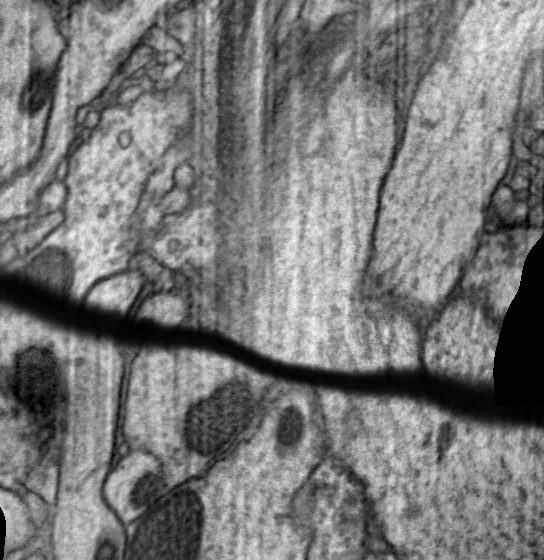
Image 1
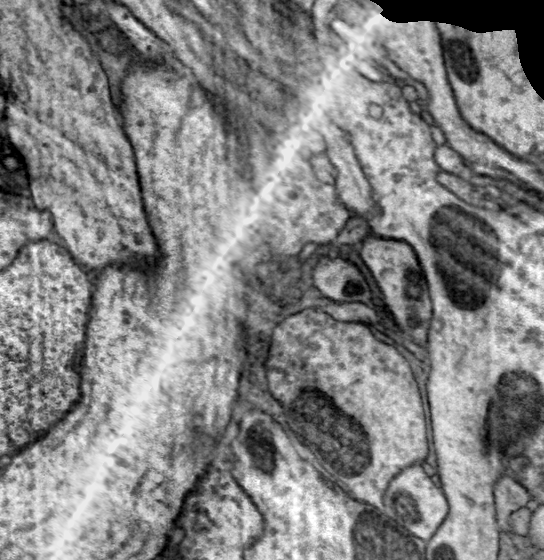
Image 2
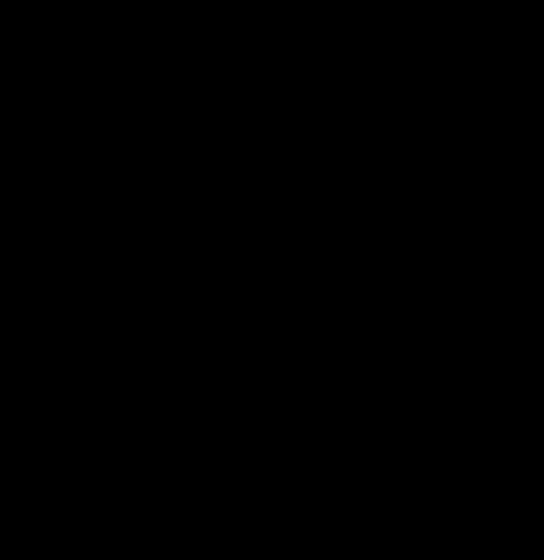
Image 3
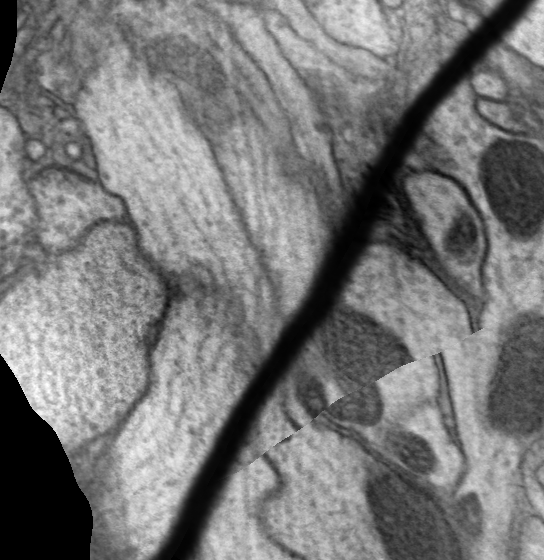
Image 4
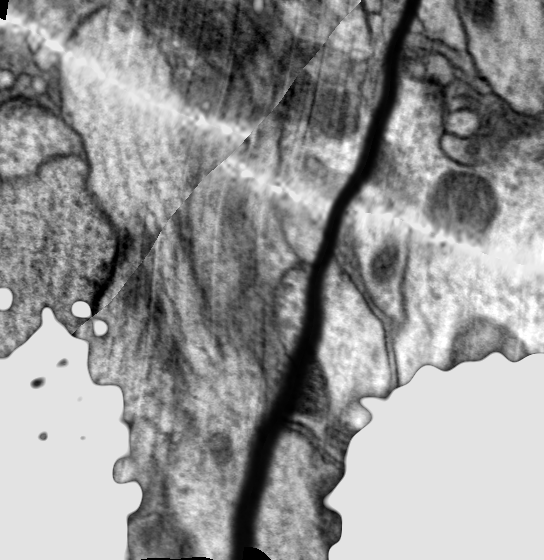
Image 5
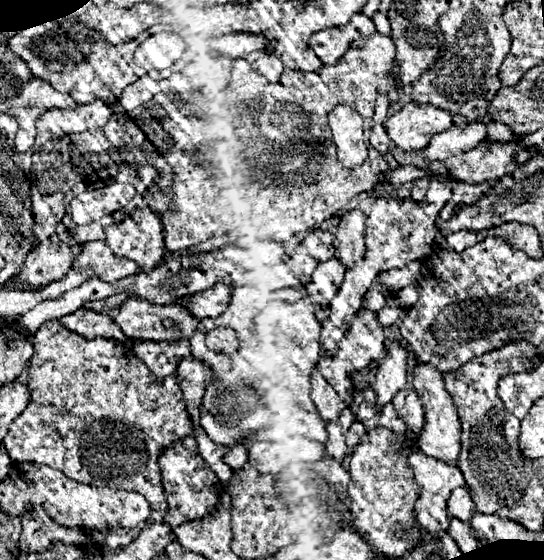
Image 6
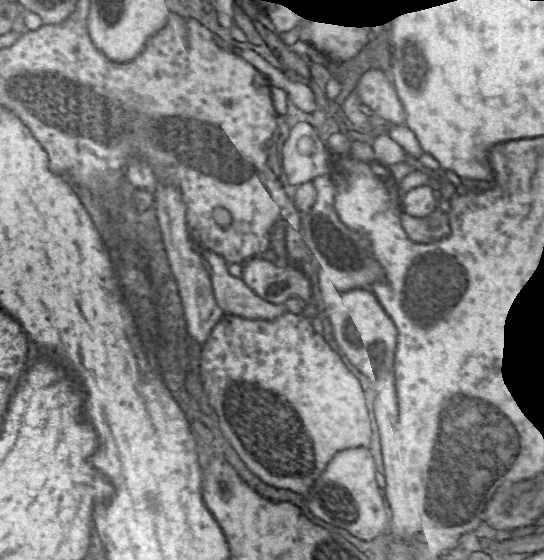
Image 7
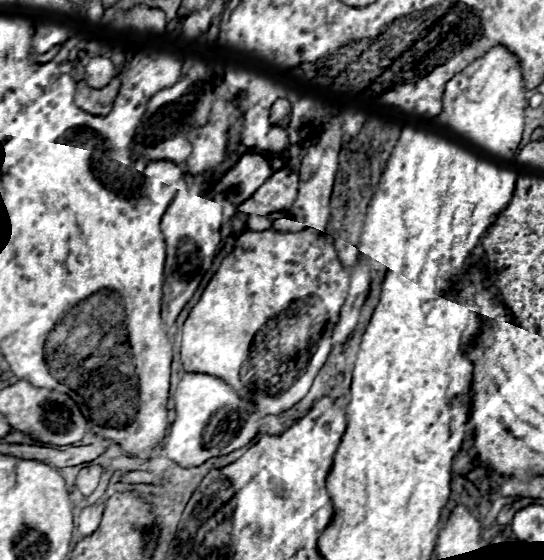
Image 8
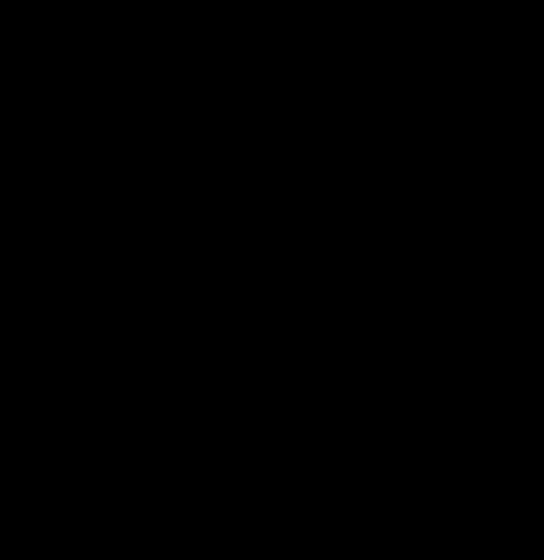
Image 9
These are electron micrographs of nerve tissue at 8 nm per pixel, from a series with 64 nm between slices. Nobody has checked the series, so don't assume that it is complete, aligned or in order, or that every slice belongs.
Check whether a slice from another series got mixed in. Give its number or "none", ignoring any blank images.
6

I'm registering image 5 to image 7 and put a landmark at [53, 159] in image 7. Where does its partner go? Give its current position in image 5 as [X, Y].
[176, 73]

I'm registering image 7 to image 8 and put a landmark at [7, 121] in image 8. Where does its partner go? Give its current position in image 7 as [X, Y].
[512, 243]

